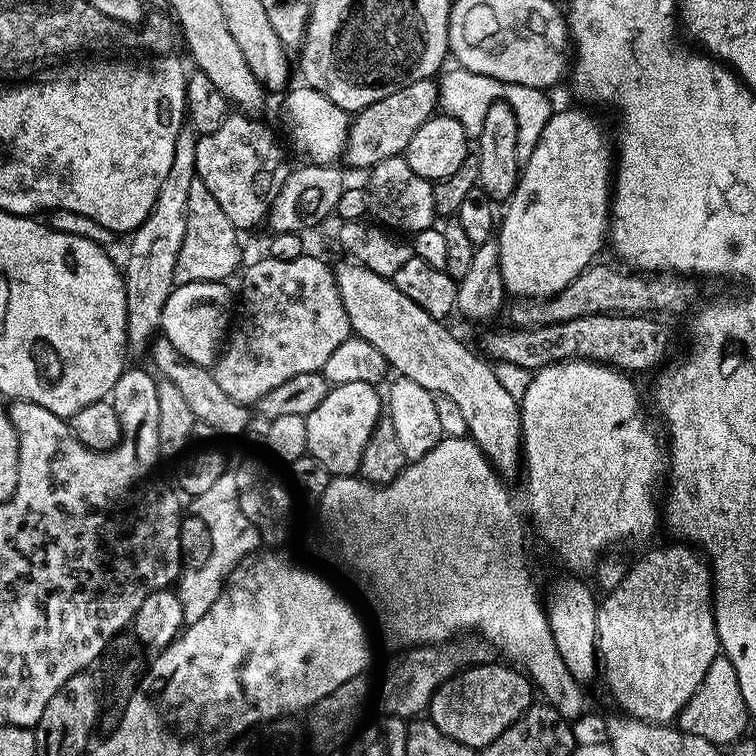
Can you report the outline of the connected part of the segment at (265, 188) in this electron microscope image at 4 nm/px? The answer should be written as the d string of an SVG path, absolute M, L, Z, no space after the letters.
M239 110L233 111L224 119L222 126L213 132L205 132L196 141L196 178L206 182L206 190L214 194L218 206L222 206L226 218L237 230L256 228L263 225L272 209L272 203L278 198L282 186L290 171L290 163L284 157L284 148L276 141L276 136L266 125L252 114Z

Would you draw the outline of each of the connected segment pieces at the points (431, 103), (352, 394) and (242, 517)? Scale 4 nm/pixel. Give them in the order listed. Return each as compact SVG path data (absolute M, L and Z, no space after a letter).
M430 79L410 82L410 86L394 90L394 94L386 94L386 98L366 106L351 117L348 145L344 147L342 157L343 163L348 163L352 168L371 170L384 159L403 156L418 126L422 126L422 122L426 122L431 116L437 115L439 103L439 83L435 79Z
M346 382L344 385L329 387L326 398L314 406L314 410L305 416L306 440L308 442L307 455L313 456L330 474L356 474L360 471L362 454L370 436L374 434L376 424L382 415L382 396L378 393L377 385L366 382Z
M224 471L222 478L218 478L218 482L212 488L210 496L211 499L216 499L216 509L208 520L213 534L213 550L210 558L200 568L189 567L178 580L180 611L183 619L188 622L202 618L202 614L206 614L210 606L214 606L228 577L232 575L232 569L245 558L251 557L257 551L255 548L261 547L262 544L258 530L254 530L250 518L246 518L246 514L242 514L238 506L235 471Z

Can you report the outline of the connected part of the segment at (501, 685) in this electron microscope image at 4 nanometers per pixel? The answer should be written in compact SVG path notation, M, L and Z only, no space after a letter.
M477 662L457 672L432 695L432 703L426 709L432 724L438 726L442 734L473 750L485 748L498 739L534 703L531 679L507 663L488 663Z

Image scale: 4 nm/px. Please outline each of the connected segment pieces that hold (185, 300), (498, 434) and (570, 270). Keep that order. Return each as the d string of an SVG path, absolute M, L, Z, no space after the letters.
M221 281L177 285L163 307L161 333L181 357L204 367L211 367L219 356L228 334L232 309L228 287Z
M355 262L335 265L336 282L342 304L348 315L352 332L374 346L375 350L385 356L388 367L393 373L410 378L410 382L418 382L418 386L426 386L436 396L454 398L454 403L462 409L466 418L468 436L479 445L489 464L508 478L511 472L519 473L522 468L522 437L524 430L520 425L520 406L510 396L509 391L498 382L494 367L479 351L471 352L454 333L447 323L433 318L418 306L418 302L410 302L398 286L394 286L387 276L374 274L374 270L366 270L366 266Z
M583 107L568 108L565 112L560 110L553 111L550 122L546 122L546 130L542 130L542 138L538 138L538 146L534 146L534 154L530 154L530 158L523 165L520 181L514 190L512 199L507 201L505 210L502 212L502 219L498 224L498 243L500 245L500 261L502 262L504 290L505 293L511 294L516 298L527 298L530 300L547 300L549 296L556 296L562 290L566 290L566 286L570 286L570 282L574 282L574 278L578 278L578 274L582 274L597 259L596 256L600 252L600 247L605 247L606 241L610 236L610 181L614 176L614 152L610 147L610 140L604 137L604 128L591 116Z

